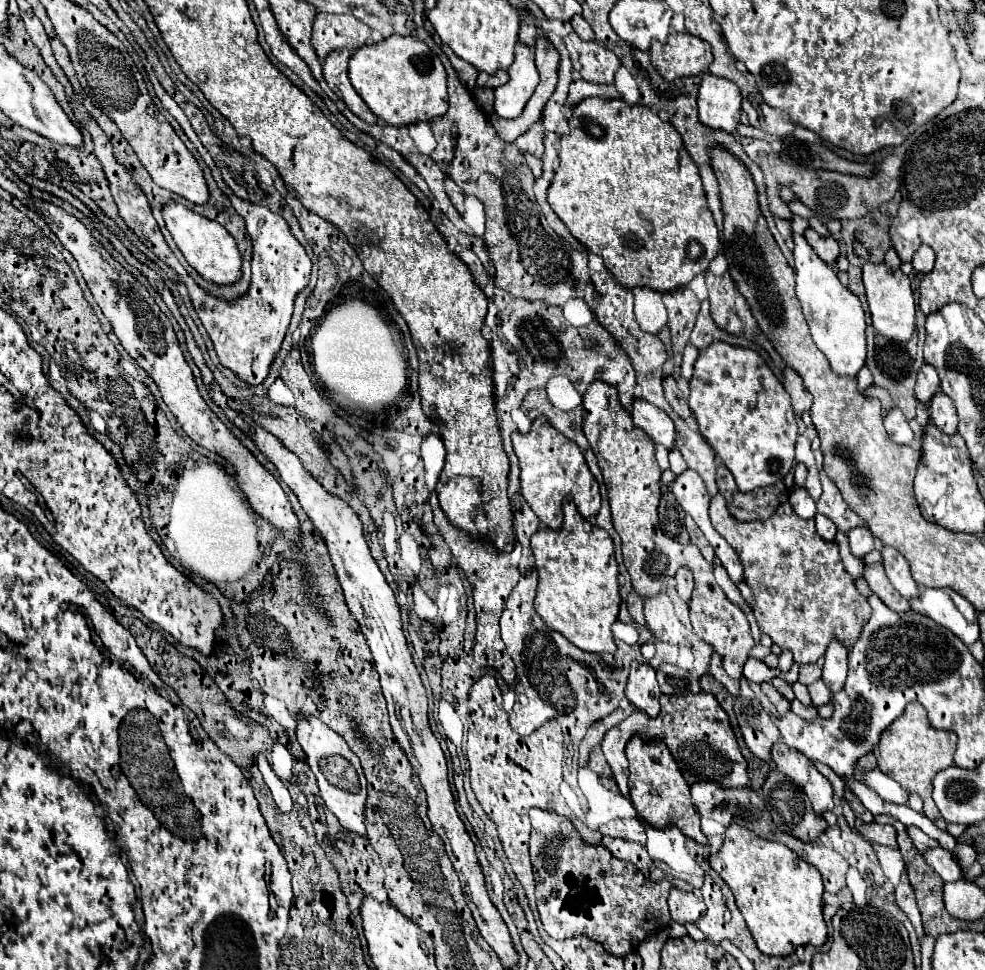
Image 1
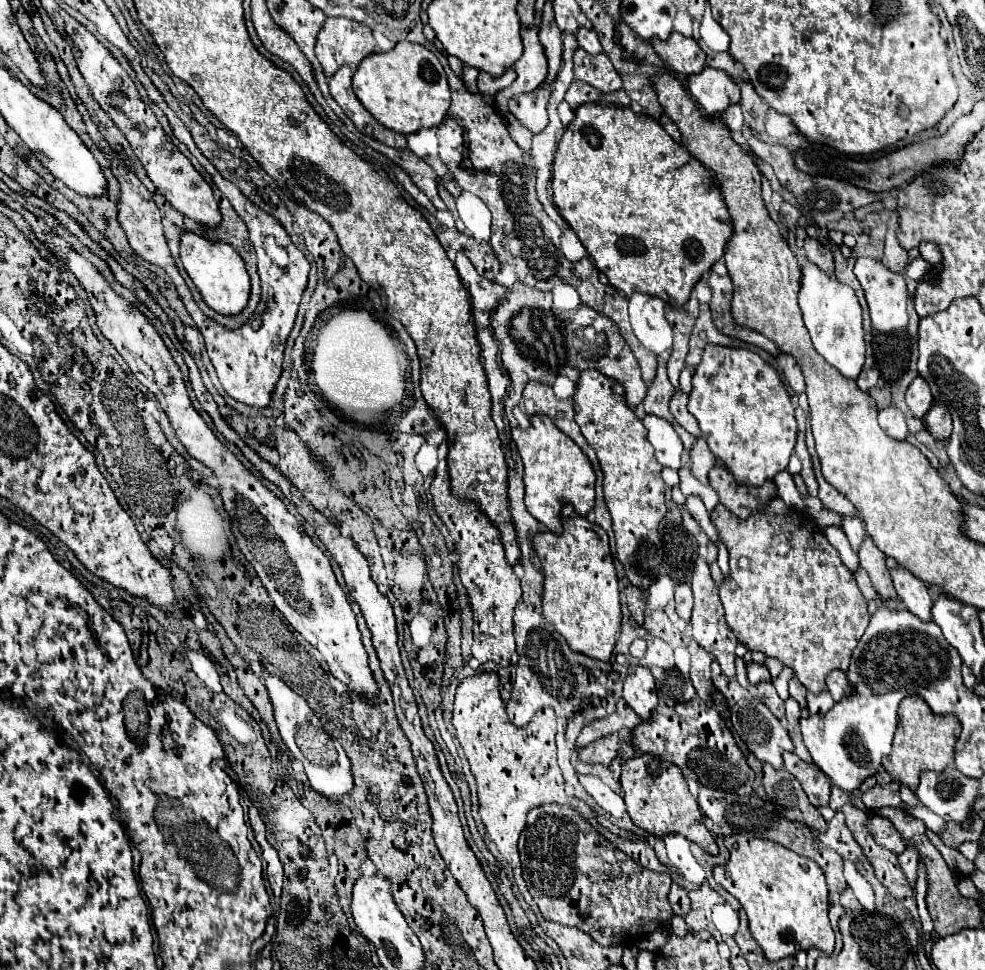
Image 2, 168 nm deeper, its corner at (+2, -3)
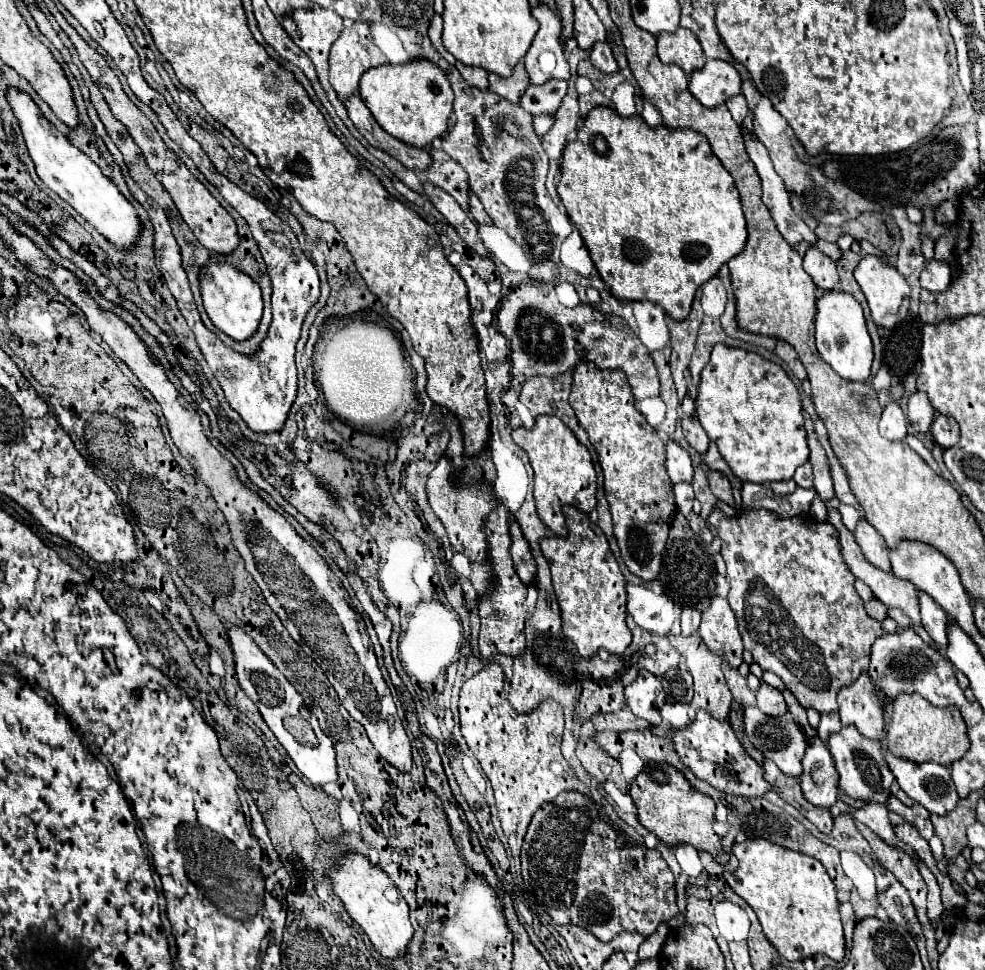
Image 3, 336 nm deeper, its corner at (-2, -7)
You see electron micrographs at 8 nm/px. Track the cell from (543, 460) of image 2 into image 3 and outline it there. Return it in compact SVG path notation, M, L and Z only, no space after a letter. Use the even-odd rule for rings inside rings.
M539 415L535 419L533 429L517 427L511 431L511 437L519 447L527 451L529 463L535 471L535 501L541 521L559 537L567 535L567 525L561 507L567 503L567 505L575 505L583 513L589 513L597 505L595 469L587 447L583 447L573 435L573 431L555 415Z

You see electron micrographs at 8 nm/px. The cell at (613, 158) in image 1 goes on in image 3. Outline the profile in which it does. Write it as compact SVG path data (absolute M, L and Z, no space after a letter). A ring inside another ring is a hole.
M595 107L585 117L585 123L579 129L577 139L565 147L563 161L561 161L561 181L559 181L557 193L559 193L559 197L561 197L561 201L567 209L567 215L571 219L571 223L581 233L581 237L583 237L587 249L589 249L589 255L595 261L595 267L597 267L601 279L605 281L605 285L611 287L613 297L617 297L621 301L653 301L653 303L661 305L665 309L665 313L675 321L683 321L689 315L695 291L705 281L715 277L723 263L727 263L731 257L735 257L739 251L743 251L747 235L749 235L745 215L743 215L743 209L741 209L741 203L739 203L739 193L737 193L735 181L733 181L731 173L721 165L717 155L711 151L711 145L709 145L705 135L695 133L693 129L673 129L673 127L667 127L667 125L649 127L641 119L641 115L621 117L611 107Z

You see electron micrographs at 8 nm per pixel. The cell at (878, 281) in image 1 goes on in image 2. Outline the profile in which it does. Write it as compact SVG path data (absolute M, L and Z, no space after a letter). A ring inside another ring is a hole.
M857 259L855 275L857 275L857 279L859 279L859 283L865 291L873 329L877 329L881 333L903 331L907 327L907 287L905 287L905 279L899 273L889 271L883 263L879 263L875 259Z

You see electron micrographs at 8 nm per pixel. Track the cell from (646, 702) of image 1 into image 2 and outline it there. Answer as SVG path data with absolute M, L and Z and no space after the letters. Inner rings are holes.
M629 665L629 673L625 677L623 699L625 703L641 717L647 719L657 707L657 691L655 679L647 667Z

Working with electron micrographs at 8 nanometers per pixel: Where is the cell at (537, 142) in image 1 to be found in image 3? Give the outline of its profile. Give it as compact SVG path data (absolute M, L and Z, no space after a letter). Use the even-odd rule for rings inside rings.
M549 79L543 85L529 85L529 89L521 97L519 105L531 115L555 113L561 105L561 99L565 97L565 93L567 93L567 81Z

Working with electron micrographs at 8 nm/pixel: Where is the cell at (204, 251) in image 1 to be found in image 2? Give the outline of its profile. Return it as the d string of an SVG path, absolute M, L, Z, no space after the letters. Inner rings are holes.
M183 231L181 243L179 243L179 257L181 257L185 271L197 285L199 293L203 295L203 301L211 309L215 309L223 315L235 315L247 305L247 297L251 291L249 275L245 271L245 263L241 259L241 255L229 243L217 241L217 239L207 239L193 231Z

